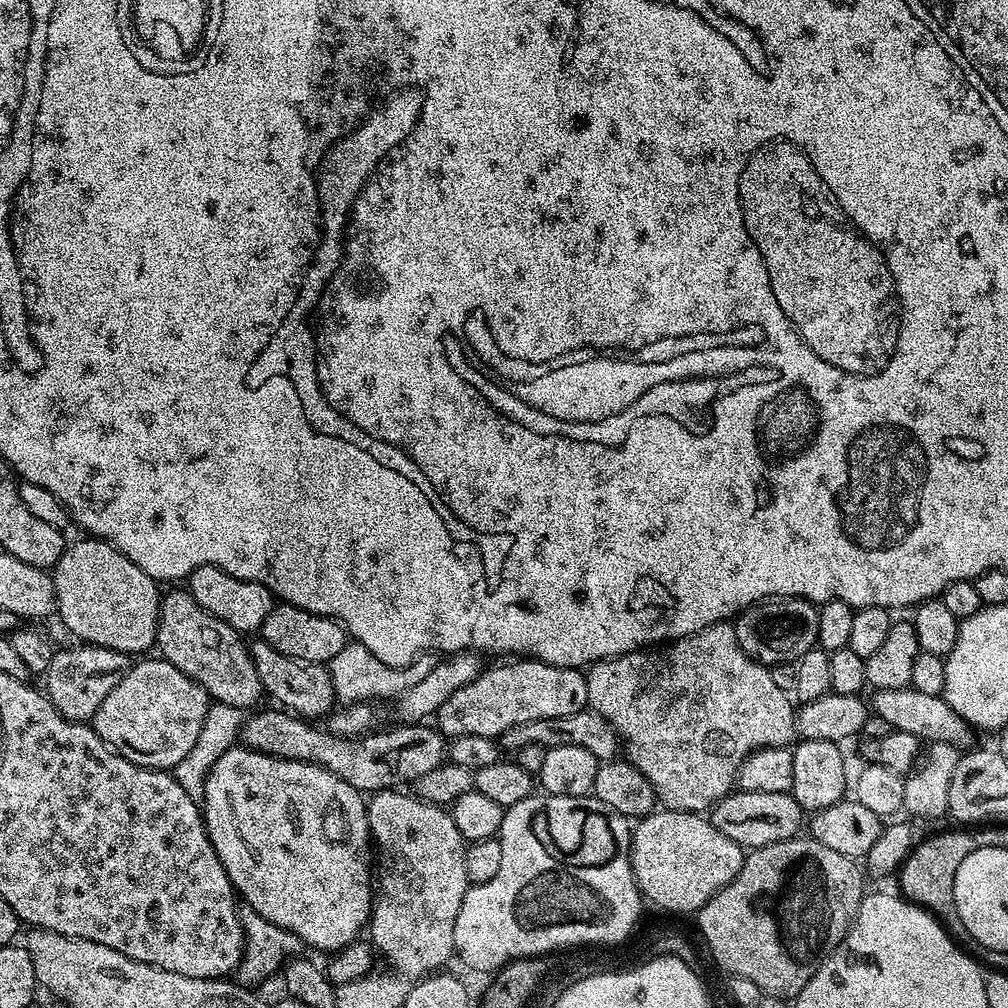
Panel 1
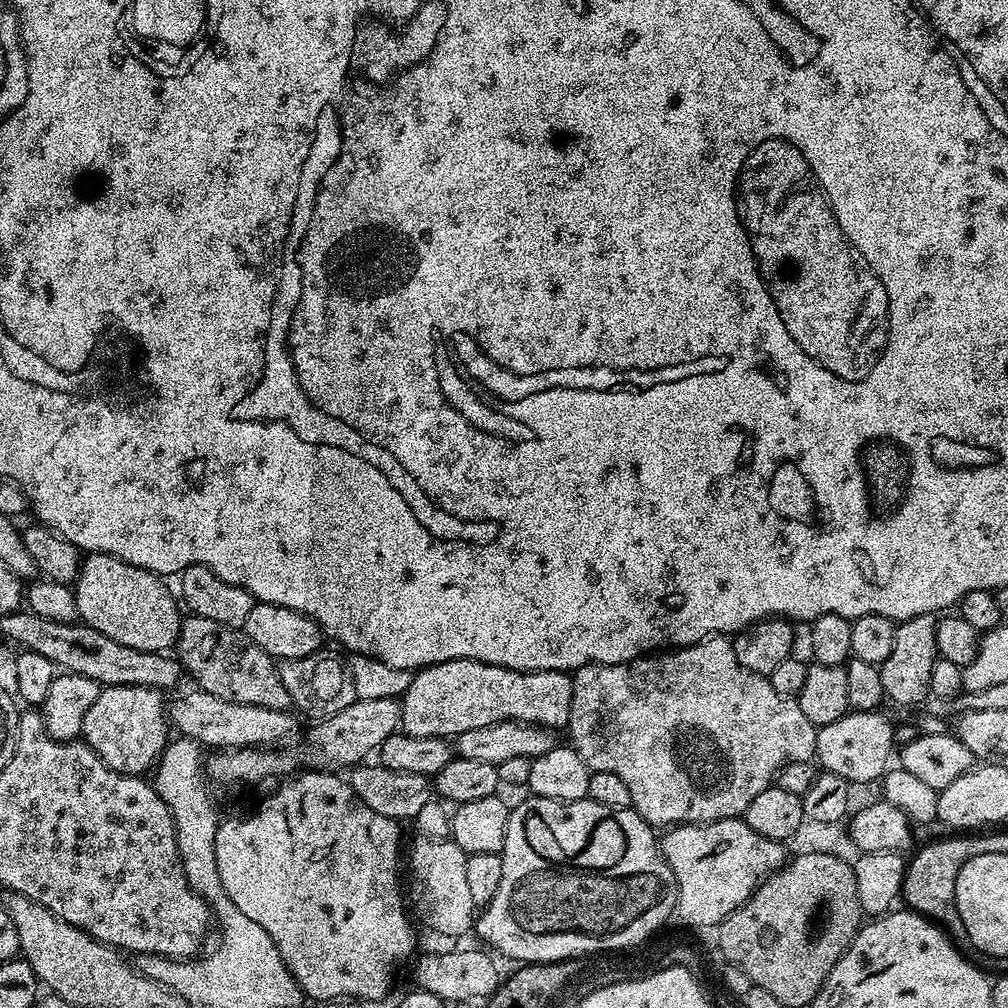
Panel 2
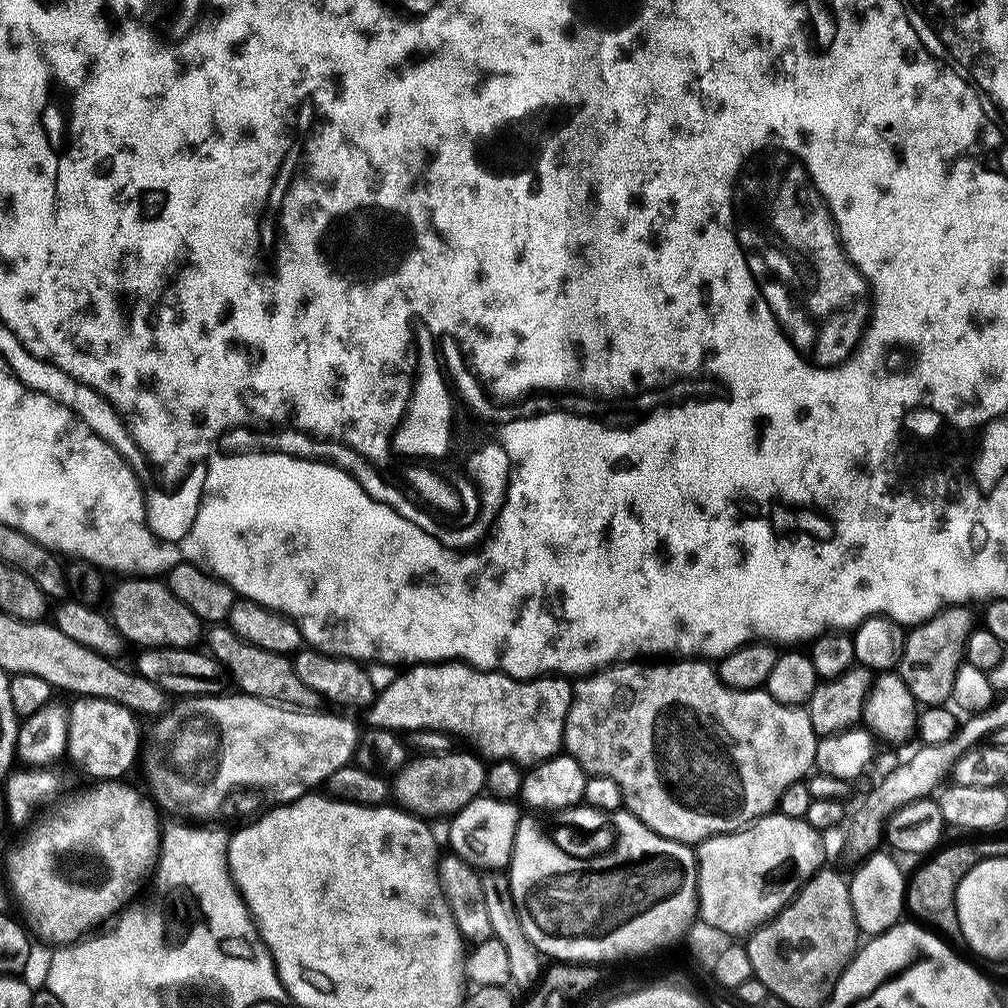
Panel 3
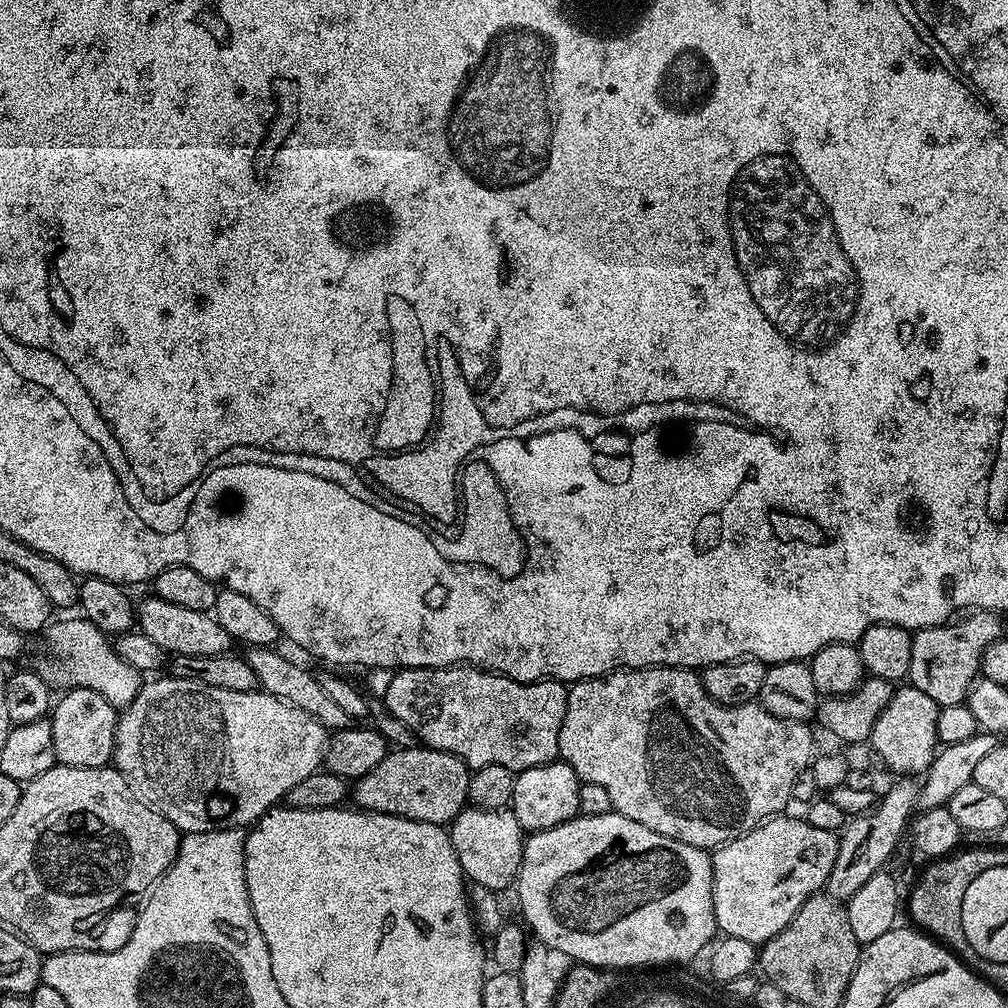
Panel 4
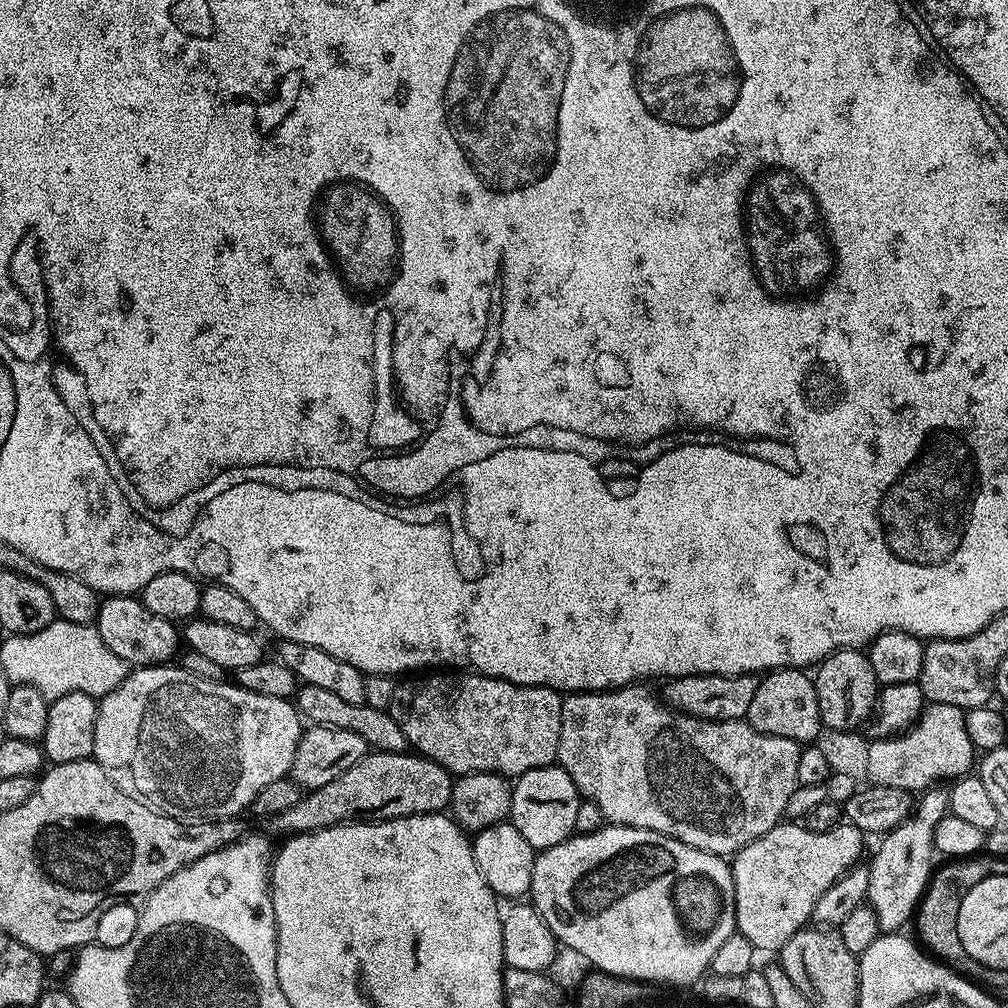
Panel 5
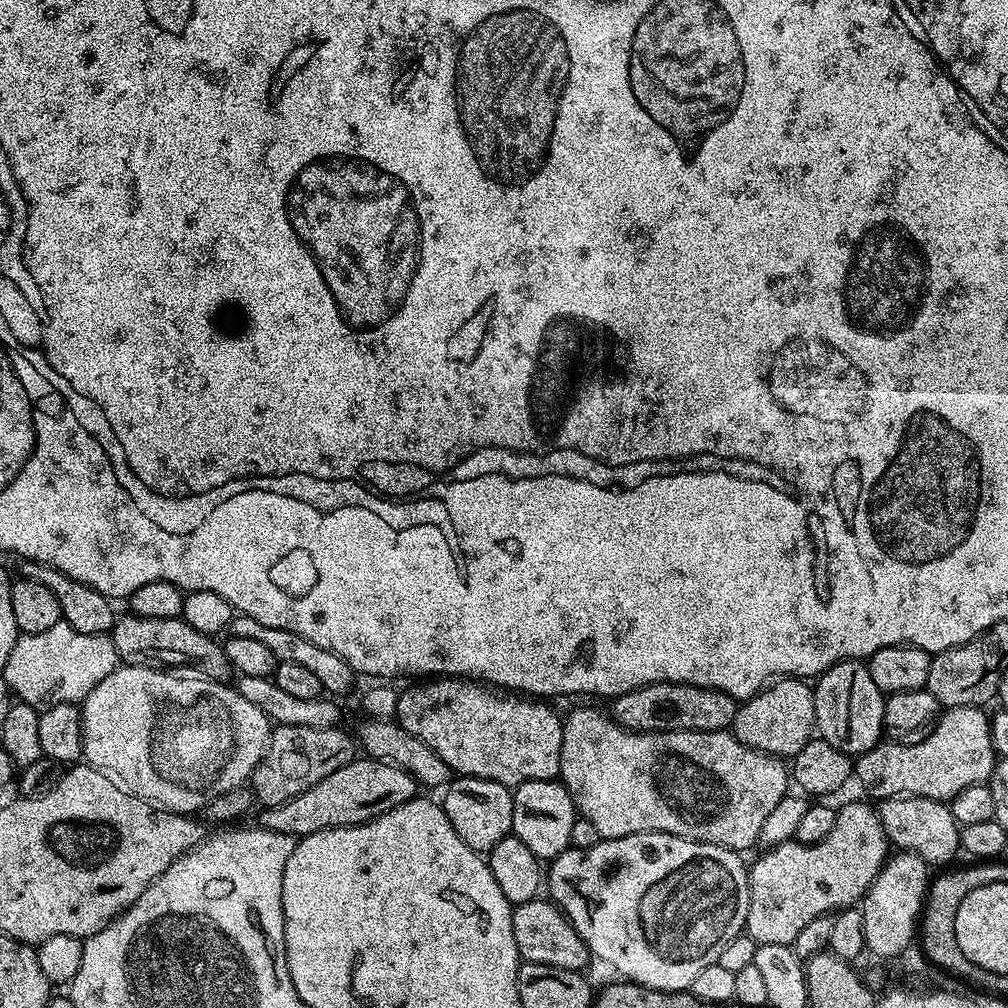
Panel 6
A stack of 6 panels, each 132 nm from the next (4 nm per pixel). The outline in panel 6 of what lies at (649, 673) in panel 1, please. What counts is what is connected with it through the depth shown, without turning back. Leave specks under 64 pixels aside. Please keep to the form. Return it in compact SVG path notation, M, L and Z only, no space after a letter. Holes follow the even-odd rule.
M576 708L567 717L563 717L564 737L562 738L562 754L560 755L560 774L564 788L576 804L577 813L583 819L594 822L598 834L605 840L617 840L630 834L643 832L665 832L671 836L681 836L687 840L701 840L707 844L721 844L724 848L745 850L755 845L759 831L770 815L770 810L783 800L790 792L790 772L783 759L768 756L764 752L754 750L733 736L731 731L723 732L631 732L612 719L607 711L599 712L596 708Z

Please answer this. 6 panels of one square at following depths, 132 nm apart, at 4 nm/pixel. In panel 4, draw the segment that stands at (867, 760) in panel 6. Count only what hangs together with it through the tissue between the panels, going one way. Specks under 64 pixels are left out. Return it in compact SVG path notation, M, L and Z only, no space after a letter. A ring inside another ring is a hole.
M911 686L897 687L892 693L886 710L874 722L874 730L870 737L871 751L896 774L923 773L932 764L932 757L938 751L936 739L936 723L941 707L922 690Z

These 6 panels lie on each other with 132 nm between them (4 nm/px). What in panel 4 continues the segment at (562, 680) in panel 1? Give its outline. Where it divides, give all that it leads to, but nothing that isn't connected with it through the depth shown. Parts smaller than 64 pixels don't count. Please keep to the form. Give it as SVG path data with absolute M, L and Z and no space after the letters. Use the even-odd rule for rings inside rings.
M449 666L447 668L406 668L397 671L388 681L388 689L382 697L382 704L386 712L402 722L416 735L421 745L437 748L440 752L449 752L460 757L469 769L475 770L482 766L506 766L513 774L524 772L527 768L537 768L543 764L551 764L560 755L558 746L558 734L562 730L562 722L566 714L566 702L568 701L568 688L559 680L537 680L535 682L521 682L511 680L509 676L502 676L495 672L481 670L475 666Z

